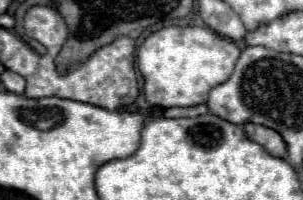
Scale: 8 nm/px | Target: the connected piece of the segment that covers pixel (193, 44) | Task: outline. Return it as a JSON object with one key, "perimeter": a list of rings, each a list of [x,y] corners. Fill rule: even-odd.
{"perimeter":[[[167,26],[151,36],[137,50],[137,66],[145,78],[143,90],[151,106],[197,106],[205,104],[209,90],[223,84],[237,62],[241,48],[207,26]]]}

